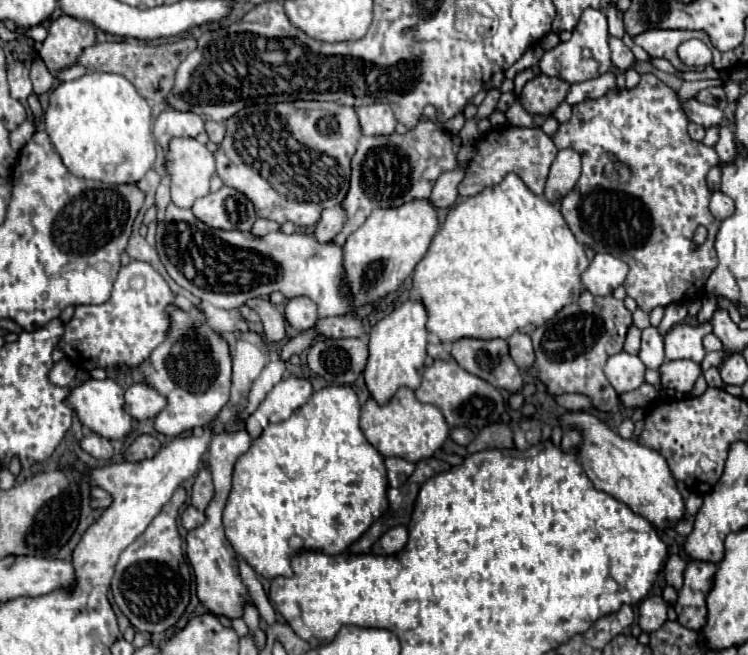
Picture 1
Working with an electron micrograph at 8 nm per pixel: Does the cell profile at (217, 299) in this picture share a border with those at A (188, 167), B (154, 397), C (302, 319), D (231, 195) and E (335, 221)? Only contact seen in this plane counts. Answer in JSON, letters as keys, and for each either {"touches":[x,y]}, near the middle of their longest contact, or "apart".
{"A":{"touches":[180,206]},"B":"apart","C":{"touches":[308,298]},"D":{"touches":[216,228]},"E":{"touches":[317,240]}}

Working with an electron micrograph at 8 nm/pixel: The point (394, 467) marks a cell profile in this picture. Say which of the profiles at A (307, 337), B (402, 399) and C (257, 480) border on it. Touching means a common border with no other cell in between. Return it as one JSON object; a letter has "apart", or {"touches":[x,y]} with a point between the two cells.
{"A":"apart","B":{"touches":[402,458]},"C":{"touches":[386,472]}}

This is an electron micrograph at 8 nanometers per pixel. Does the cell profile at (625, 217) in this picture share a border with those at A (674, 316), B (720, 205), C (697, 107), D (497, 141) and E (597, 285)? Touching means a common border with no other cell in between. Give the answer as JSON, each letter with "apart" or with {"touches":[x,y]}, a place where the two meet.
{"A":{"touches":[676,301]},"B":{"touches":[710,211]},"C":{"touches":[683,111]},"D":{"touches":[553,143]},"E":{"touches":[622,260]}}

